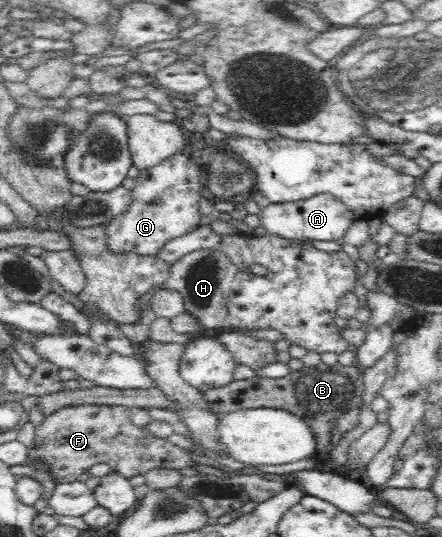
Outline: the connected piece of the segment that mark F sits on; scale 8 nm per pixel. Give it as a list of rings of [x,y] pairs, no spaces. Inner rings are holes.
[[[70,406],[55,411],[35,427],[34,447],[27,451],[27,458],[22,464],[37,468],[30,477],[42,486],[42,499],[49,499],[56,485],[76,481],[84,471],[88,471],[96,463],[106,463],[113,472],[128,479],[136,475],[146,475],[154,467],[179,470],[196,464],[196,461],[192,460],[183,448],[172,444],[166,438],[154,437],[154,434],[150,433],[146,427],[136,426],[128,417],[128,410],[129,408],[124,406]],[[158,455],[162,455],[166,463],[150,463],[150,461],[156,461]],[[40,463],[46,463],[50,471],[42,470]]]

